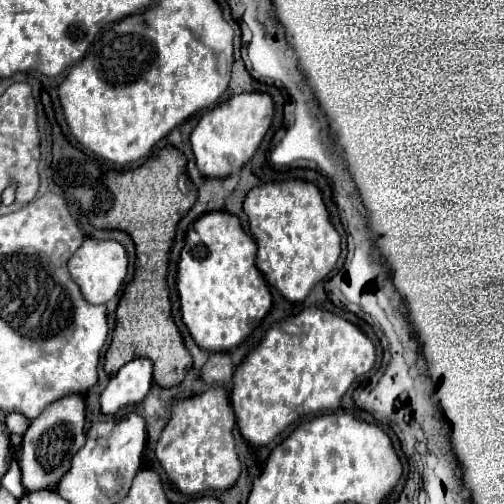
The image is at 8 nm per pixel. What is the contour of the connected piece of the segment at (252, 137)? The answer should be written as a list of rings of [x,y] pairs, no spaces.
[[[240,93],[226,103],[206,111],[190,133],[190,145],[196,157],[196,167],[206,177],[228,177],[242,169],[252,159],[262,137],[272,125],[274,103],[268,93]]]

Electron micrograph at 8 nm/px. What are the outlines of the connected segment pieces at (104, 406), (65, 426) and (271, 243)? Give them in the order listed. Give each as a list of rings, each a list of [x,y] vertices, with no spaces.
[[[134,359],[126,363],[114,377],[110,377],[108,387],[100,395],[100,409],[104,415],[114,415],[124,407],[142,401],[150,387],[152,361]]]
[[[82,395],[62,397],[54,401],[40,413],[40,417],[32,419],[30,427],[22,439],[22,455],[20,455],[20,471],[26,491],[42,491],[42,489],[56,489],[62,475],[70,469],[72,457],[84,445],[84,399]]]
[[[302,179],[264,183],[248,191],[244,211],[256,239],[256,265],[266,281],[288,301],[304,301],[340,257],[340,235],[330,223],[326,205],[316,185]]]

